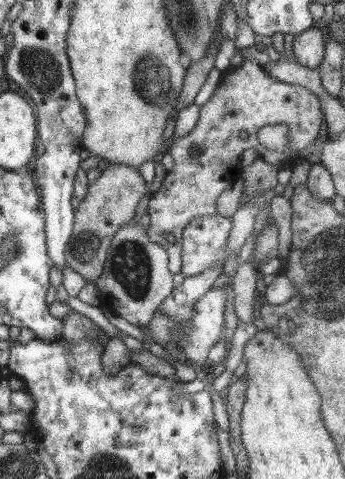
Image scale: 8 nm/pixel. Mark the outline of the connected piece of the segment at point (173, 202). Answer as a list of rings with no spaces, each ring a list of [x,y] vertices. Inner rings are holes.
[[[244,60],[242,66],[237,69],[229,68],[222,73],[218,87],[211,95],[210,99],[201,106],[200,116],[196,123],[196,128],[180,138],[172,141],[168,152],[174,160],[174,166],[166,172],[166,176],[158,191],[152,194],[149,200],[147,212],[150,215],[150,225],[147,230],[147,237],[156,244],[163,246],[169,260],[170,272],[178,274],[181,272],[182,259],[181,248],[184,245],[184,230],[195,218],[206,217],[217,214],[218,197],[230,188],[238,179],[240,179],[240,154],[247,148],[253,148],[258,151],[258,156],[262,157],[268,164],[283,164],[287,154],[277,150],[268,150],[258,141],[258,132],[263,126],[272,126],[285,124],[288,126],[290,135],[288,135],[289,151],[292,151],[292,161],[298,160],[298,153],[310,146],[324,122],[324,114],[320,99],[311,90],[305,86],[284,84],[275,78],[270,78],[267,71],[258,65],[254,60]],[[245,130],[247,138],[240,138],[240,132]],[[168,232],[175,236],[175,243],[167,244],[162,233]]]

